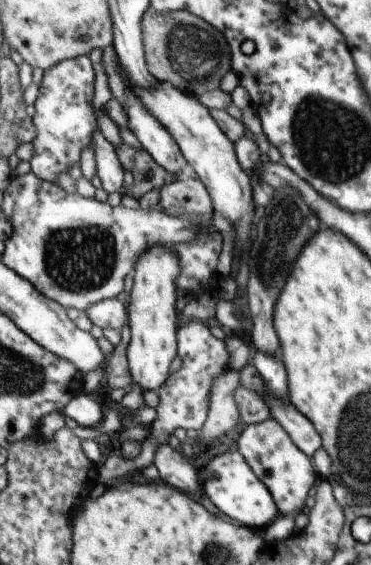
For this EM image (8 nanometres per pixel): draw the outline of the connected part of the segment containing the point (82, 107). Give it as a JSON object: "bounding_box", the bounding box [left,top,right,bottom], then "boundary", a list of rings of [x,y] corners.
{"bounding_box":[30,56,97,184],"boundary":[[[87,56],[69,58],[44,71],[39,85],[39,94],[34,101],[35,125],[33,157],[30,157],[32,172],[43,182],[55,184],[61,173],[79,164],[81,151],[91,147],[96,133],[97,117],[93,108],[95,70]]]}

